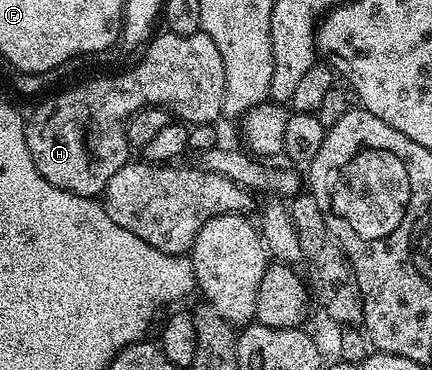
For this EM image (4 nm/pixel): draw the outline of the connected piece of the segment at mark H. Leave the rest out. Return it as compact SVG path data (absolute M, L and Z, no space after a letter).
M202 32L162 33L146 43L143 59L132 70L71 86L56 98L45 99L31 118L29 114L25 122L27 147L37 172L49 184L85 198L102 195L113 172L129 161L127 120L144 106L164 107L187 124L218 123L225 100L225 64L217 44Z

